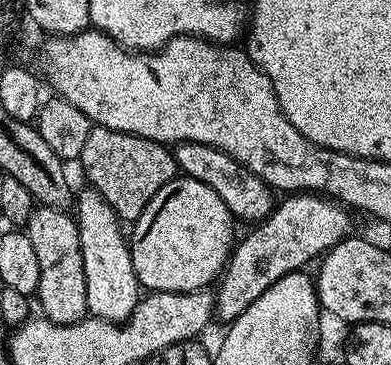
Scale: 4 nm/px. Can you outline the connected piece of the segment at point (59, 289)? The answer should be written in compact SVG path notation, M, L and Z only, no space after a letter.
M36 205L29 216L25 232L33 240L37 261L41 264L41 280L37 291L42 317L50 322L71 324L88 317L85 300L85 264L81 264L79 226L67 210L54 210Z

